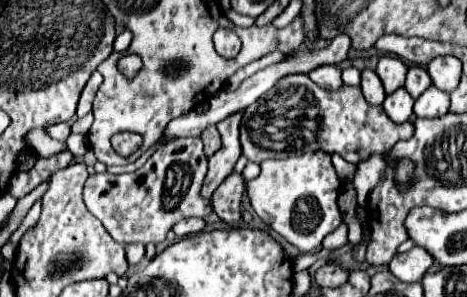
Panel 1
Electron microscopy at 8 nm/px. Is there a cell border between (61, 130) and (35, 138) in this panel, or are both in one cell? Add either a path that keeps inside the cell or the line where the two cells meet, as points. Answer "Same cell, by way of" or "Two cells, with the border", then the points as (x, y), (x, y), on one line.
Two cells, with the border (43, 128), (44, 132), (46, 132), (46, 134), (48, 134), (50, 138), (66, 143)

